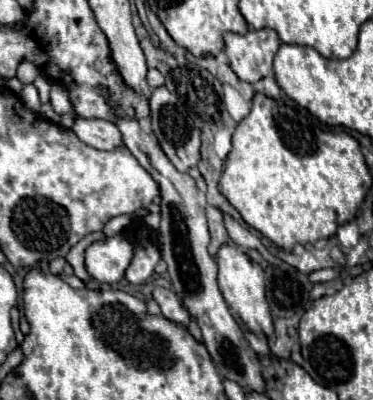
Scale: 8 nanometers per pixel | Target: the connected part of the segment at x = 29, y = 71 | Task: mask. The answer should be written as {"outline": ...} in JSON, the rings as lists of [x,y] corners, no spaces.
{"outline":[[[22,62],[22,64],[18,66],[16,78],[18,78],[22,84],[32,84],[38,74],[40,74],[40,70],[38,70],[32,62]]]}

